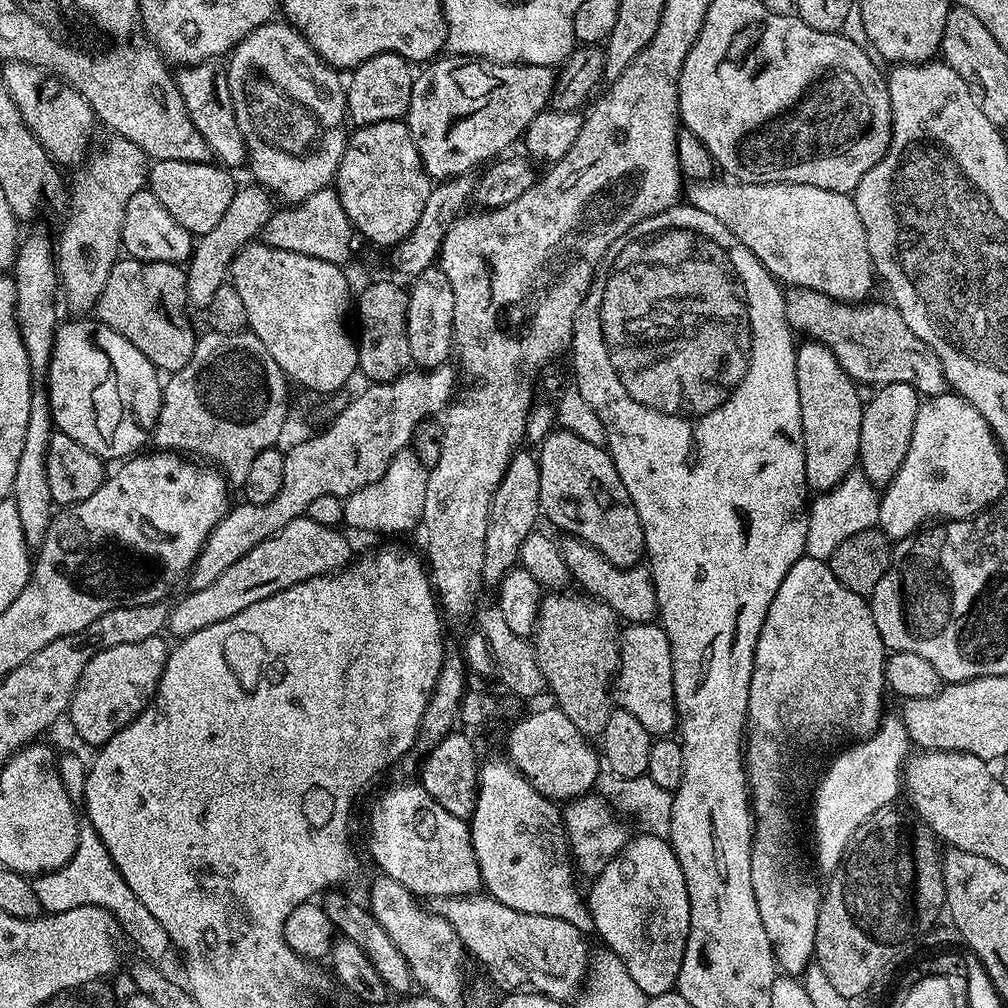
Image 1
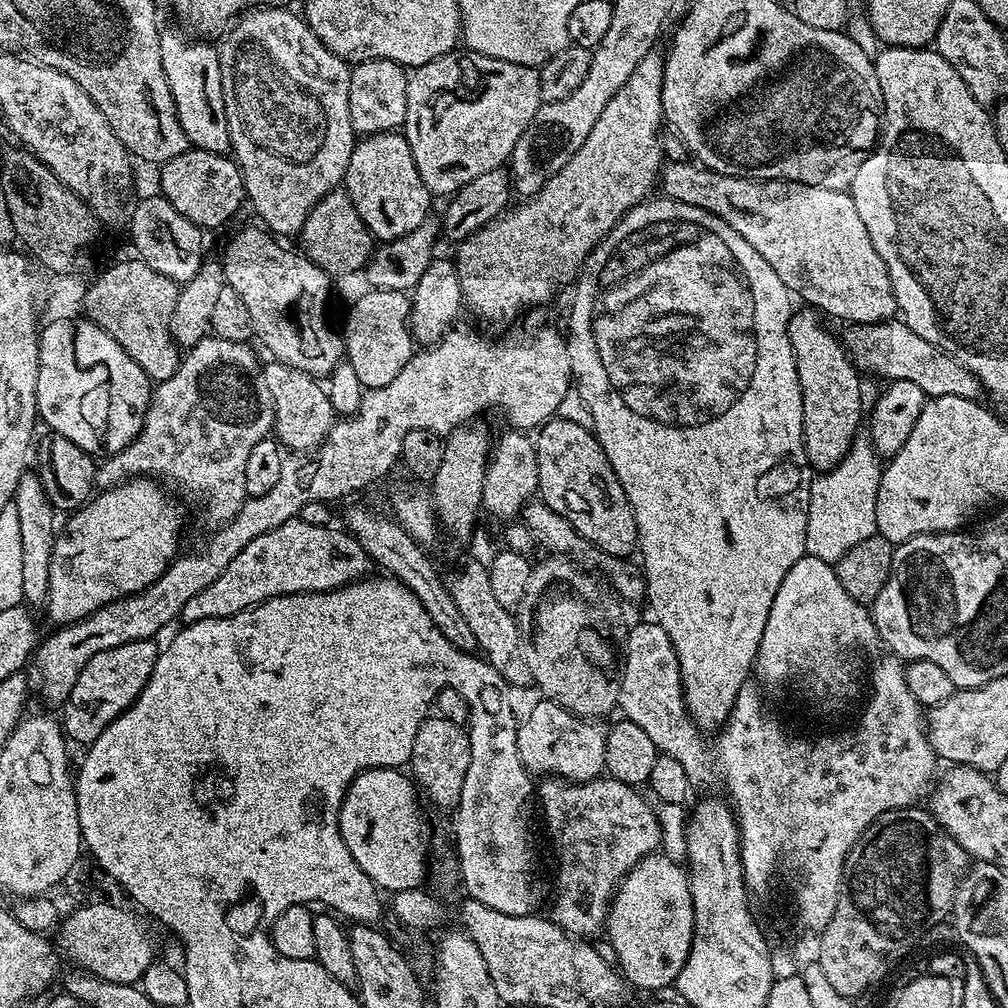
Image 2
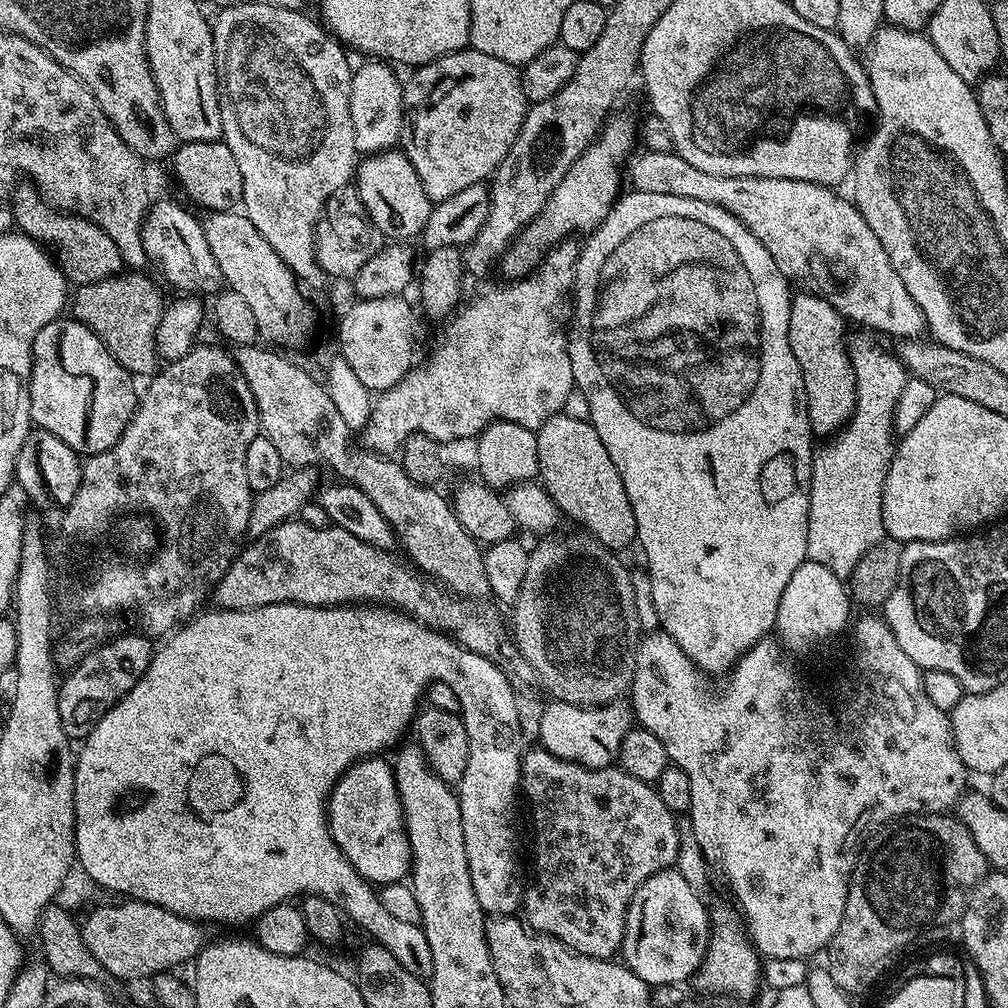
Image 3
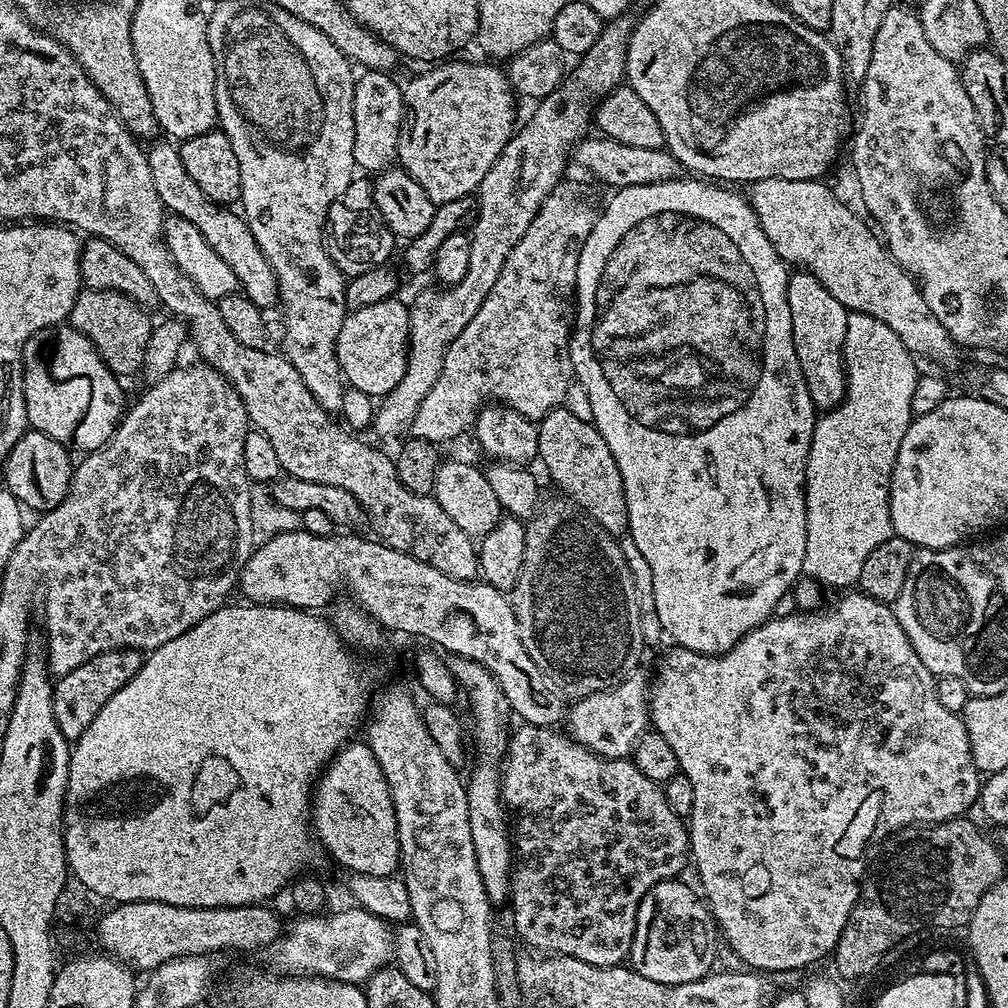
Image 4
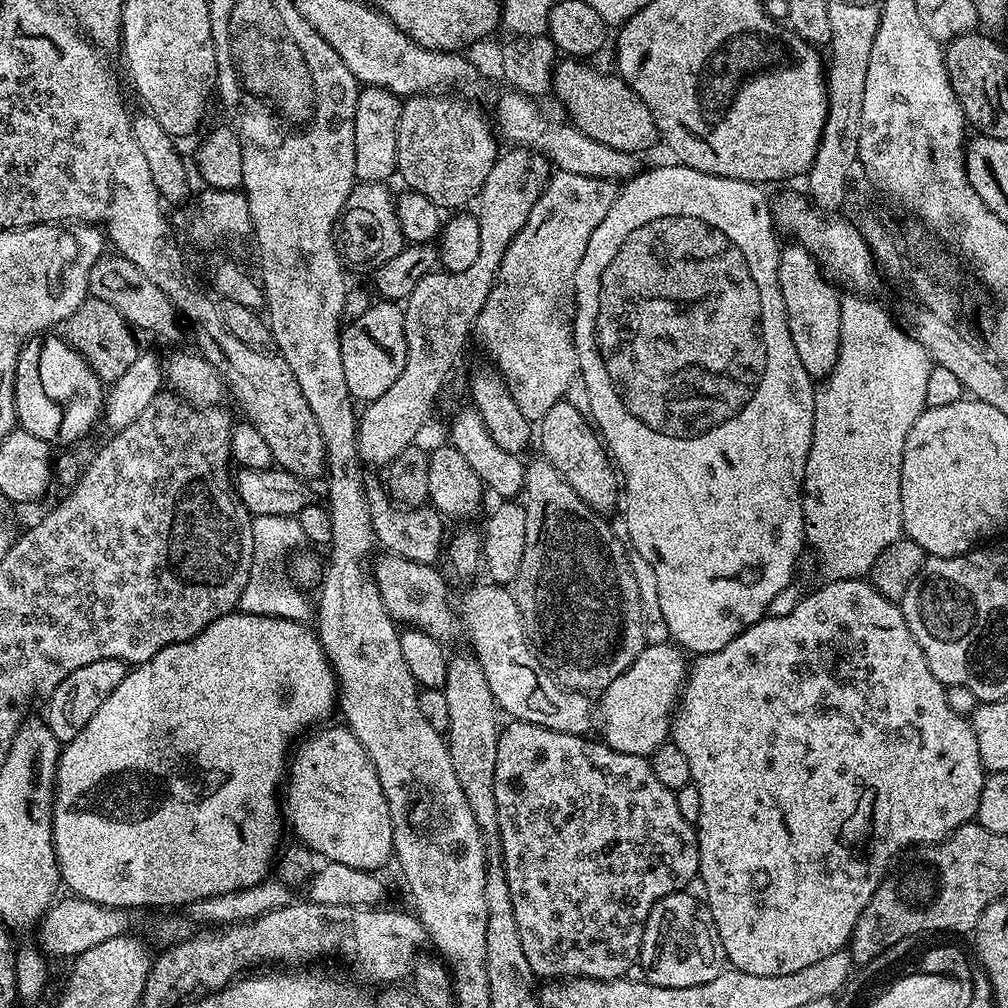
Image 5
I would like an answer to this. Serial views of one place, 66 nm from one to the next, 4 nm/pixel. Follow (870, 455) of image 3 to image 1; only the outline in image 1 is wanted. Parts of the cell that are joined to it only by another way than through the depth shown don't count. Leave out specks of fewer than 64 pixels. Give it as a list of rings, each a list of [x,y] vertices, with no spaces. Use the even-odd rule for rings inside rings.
[[[853,470],[849,472],[838,486],[829,492],[821,492],[811,501],[808,510],[808,529],[806,530],[805,553],[819,560],[827,561],[829,556],[846,542],[846,538],[854,538],[867,528],[879,525],[878,510],[880,509],[880,496],[878,490],[865,478],[863,472]]]

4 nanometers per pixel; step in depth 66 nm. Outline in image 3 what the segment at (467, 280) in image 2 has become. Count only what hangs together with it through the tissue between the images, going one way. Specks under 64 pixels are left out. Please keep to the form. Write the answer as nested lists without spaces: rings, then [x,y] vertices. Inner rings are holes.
[[[613,115],[600,130],[600,135],[592,141],[592,145],[582,153],[570,166],[570,170],[554,186],[546,206],[534,219],[525,224],[516,239],[508,245],[504,255],[498,261],[498,268],[508,278],[523,278],[539,269],[540,261],[547,257],[551,248],[561,240],[567,240],[572,232],[591,234],[597,226],[608,217],[621,195],[620,163],[633,155],[632,147],[638,144],[638,128],[624,116]],[[632,152],[632,153],[631,153]],[[629,155],[629,156],[628,156]],[[628,156],[628,157],[627,157]]]

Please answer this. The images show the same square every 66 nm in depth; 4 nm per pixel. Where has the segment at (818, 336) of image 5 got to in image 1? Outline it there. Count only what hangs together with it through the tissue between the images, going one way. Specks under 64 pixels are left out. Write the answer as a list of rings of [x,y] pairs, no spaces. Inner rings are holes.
[[[808,340],[797,347],[796,377],[802,406],[808,486],[816,494],[829,492],[857,467],[860,458],[859,435],[862,434],[866,404],[863,399],[860,401],[861,389],[856,381],[844,373],[832,350],[817,340]]]

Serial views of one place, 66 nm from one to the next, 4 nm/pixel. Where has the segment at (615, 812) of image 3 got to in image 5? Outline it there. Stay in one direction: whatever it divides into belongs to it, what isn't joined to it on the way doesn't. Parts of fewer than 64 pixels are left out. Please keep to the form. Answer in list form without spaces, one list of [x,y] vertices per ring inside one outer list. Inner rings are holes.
[[[512,720],[508,725],[503,725],[502,731],[496,737],[496,761],[494,762],[494,802],[496,803],[496,813],[498,814],[498,830],[500,831],[500,845],[502,846],[502,858],[504,859],[504,873],[506,874],[506,886],[510,886],[510,902],[514,902],[514,922],[518,922],[518,938],[522,938],[522,951],[526,954],[526,962],[530,962],[530,970],[537,977],[541,976],[541,981],[551,982],[561,978],[575,978],[586,976],[590,980],[619,980],[627,977],[628,972],[637,963],[642,946],[642,934],[644,933],[644,923],[648,921],[650,910],[656,900],[668,896],[671,892],[682,892],[689,887],[691,880],[697,879],[700,871],[700,844],[696,841],[696,828],[686,818],[682,818],[682,813],[678,811],[676,793],[673,789],[662,786],[654,774],[651,763],[645,757],[635,756],[634,754],[622,754],[618,750],[608,747],[607,744],[599,739],[588,740],[587,735],[575,736],[566,734],[558,730],[543,728],[537,724],[531,724],[525,720]]]

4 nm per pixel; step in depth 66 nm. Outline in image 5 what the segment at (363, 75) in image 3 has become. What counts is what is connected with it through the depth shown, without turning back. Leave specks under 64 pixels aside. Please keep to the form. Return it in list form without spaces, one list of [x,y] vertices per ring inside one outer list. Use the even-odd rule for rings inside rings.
[[[364,86],[356,99],[354,110],[354,170],[357,181],[383,184],[397,175],[398,122],[402,107],[401,97],[378,86]]]

